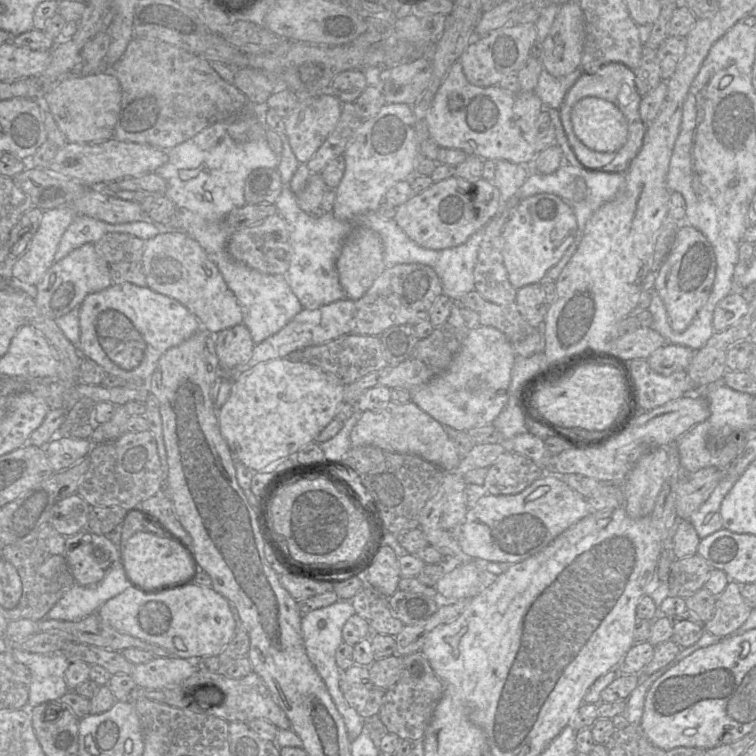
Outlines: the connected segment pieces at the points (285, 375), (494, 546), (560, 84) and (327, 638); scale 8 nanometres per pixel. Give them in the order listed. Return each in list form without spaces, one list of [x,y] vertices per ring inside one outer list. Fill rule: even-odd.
[[[276,358],[260,362],[253,368],[242,373],[235,381],[232,381],[229,397],[218,410],[220,431],[231,450],[234,458],[234,466],[235,460],[239,460],[256,472],[270,471],[270,469],[278,462],[285,460],[289,456],[295,456],[300,449],[309,443],[316,441],[321,431],[335,418],[339,405],[343,402],[344,388],[345,385],[338,382],[332,375],[324,372],[320,368],[305,361],[290,361],[287,358]]]
[[[544,473],[515,495],[486,494],[466,514],[460,534],[462,551],[473,560],[515,564],[537,554],[591,513],[587,500],[561,479]]]
[[[543,68],[534,92],[541,99],[544,107],[560,110],[565,90],[580,73],[582,70],[577,69],[565,77],[555,78]]]
[[[338,600],[327,607],[303,614],[301,620],[301,630],[307,656],[323,680],[336,709],[343,718],[351,742],[364,732],[365,720],[347,703],[340,690],[339,682],[342,671],[336,664],[335,655],[337,648],[343,642],[343,627],[346,621],[354,614],[354,607],[349,600]]]

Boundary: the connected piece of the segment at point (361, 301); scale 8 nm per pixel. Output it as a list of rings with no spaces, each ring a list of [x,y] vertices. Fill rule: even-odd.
[[[408,263],[386,268],[371,287],[355,301],[352,333],[380,336],[392,326],[415,325],[428,319],[434,302],[442,294],[440,278],[428,265]]]

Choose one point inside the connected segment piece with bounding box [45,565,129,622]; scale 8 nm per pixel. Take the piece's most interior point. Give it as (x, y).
(78, 602)

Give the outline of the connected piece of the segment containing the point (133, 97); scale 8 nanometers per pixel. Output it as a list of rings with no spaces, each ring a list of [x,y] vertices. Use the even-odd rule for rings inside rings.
[[[134,37],[112,71],[122,90],[121,108],[113,135],[121,141],[146,144],[167,151],[214,123],[229,122],[250,111],[247,97],[234,84],[221,78],[209,61],[160,40]]]

